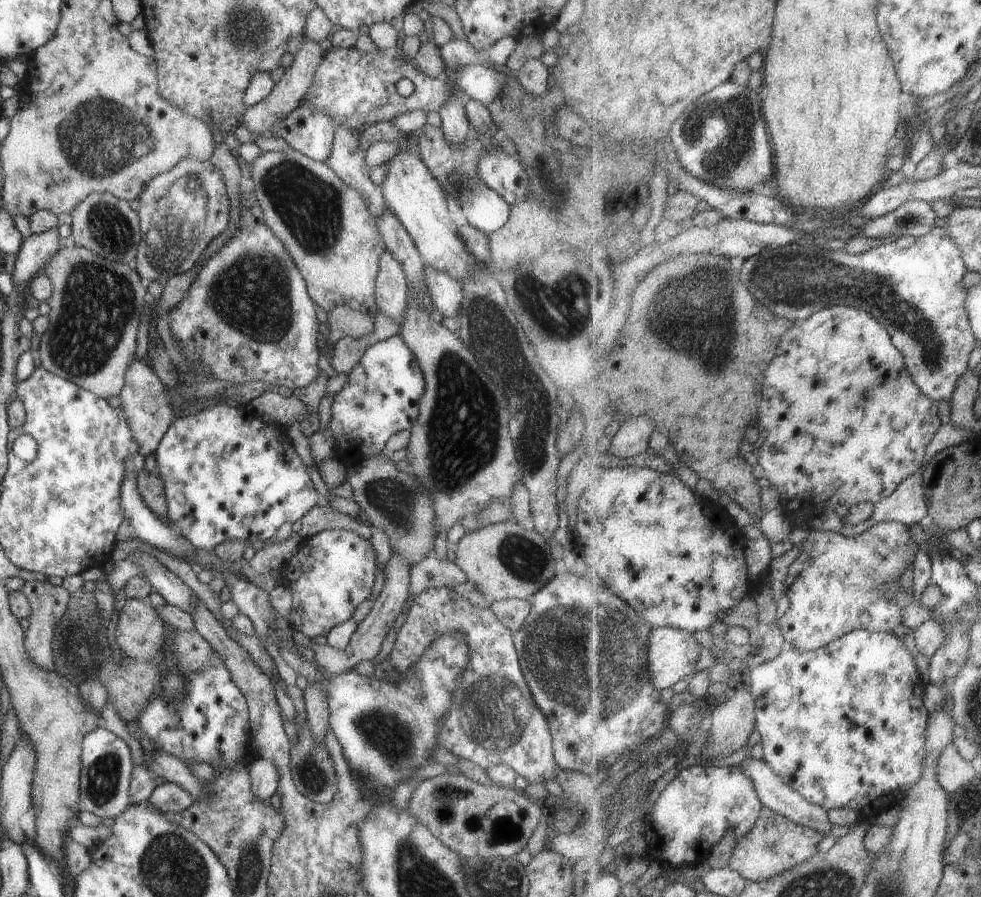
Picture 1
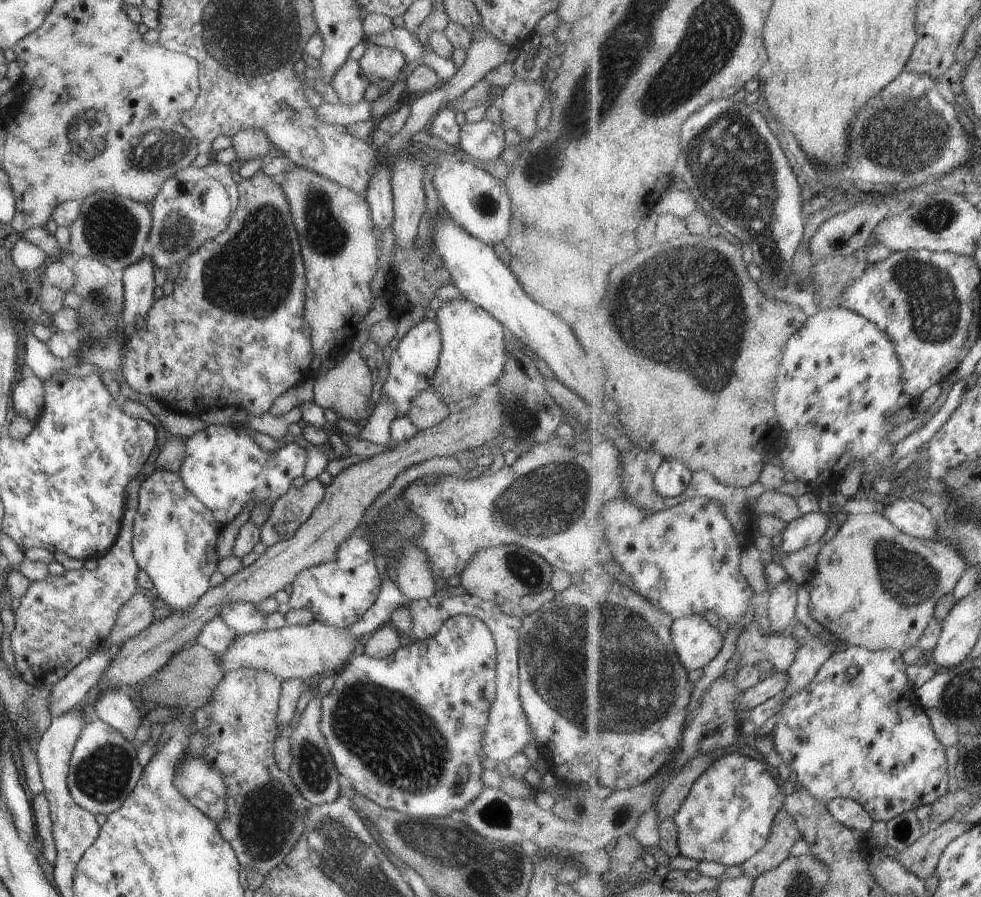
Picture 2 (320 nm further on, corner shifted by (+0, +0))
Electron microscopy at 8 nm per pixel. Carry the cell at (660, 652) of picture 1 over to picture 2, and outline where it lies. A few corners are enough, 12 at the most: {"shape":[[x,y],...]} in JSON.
{"shape":[[704,615],[674,619],[671,632],[688,672],[710,665],[723,634]]}

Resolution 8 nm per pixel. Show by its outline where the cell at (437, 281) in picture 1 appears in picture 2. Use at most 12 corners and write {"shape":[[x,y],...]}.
{"shape":[[480,306],[436,310],[431,385],[446,404],[495,384],[506,331]]}

